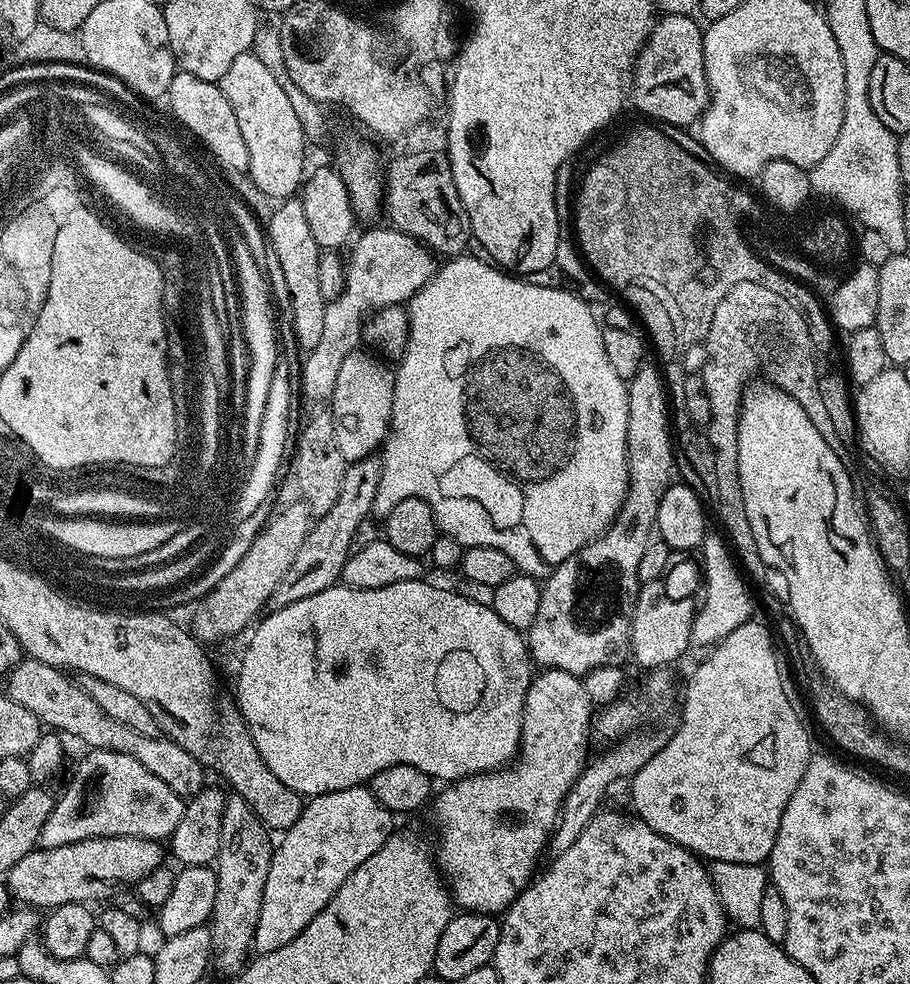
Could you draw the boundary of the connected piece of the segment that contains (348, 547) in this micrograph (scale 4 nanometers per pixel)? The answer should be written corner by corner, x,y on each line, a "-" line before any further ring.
375,455
351,461
345,467
338,502
334,502
327,514
313,523
298,554
294,554
294,562
290,562
290,570
286,570
282,582
274,586
274,594
270,594
266,605
268,612
276,612
282,606
290,606
290,602
298,602
302,598
310,598
310,594
336,587
344,575
344,563
353,551
358,526
373,515
372,503
378,490
381,467
381,461

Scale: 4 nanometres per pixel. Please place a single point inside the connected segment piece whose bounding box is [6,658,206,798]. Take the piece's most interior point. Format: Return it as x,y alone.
49,693

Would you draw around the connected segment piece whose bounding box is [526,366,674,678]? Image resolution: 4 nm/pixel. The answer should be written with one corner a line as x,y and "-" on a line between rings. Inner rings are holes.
645,366
638,370
638,374
634,374
634,378
627,381
628,386
628,493
624,499
623,506
616,519
612,521
612,525
605,530
596,540
591,540
582,550
578,550
570,558
566,558
566,562
562,562
547,576
543,581
540,590
540,602
538,604
538,618
534,618
534,622
526,629
526,639
528,641
528,650
532,654
533,661
541,669
557,668
558,670
566,670
570,674
583,678
590,670
601,668
607,664
620,664
623,656
627,657
630,652
632,642
632,615
634,614
634,606
636,599
640,593
640,579
638,578
638,561
642,559
642,553
645,552
646,546
653,539
654,529
656,527
656,515
658,514
658,502
662,502
662,494
666,494
669,484
673,483
672,476
672,444
674,448
674,432
670,427
670,392
664,389
664,380
660,377
661,369
659,367
651,368

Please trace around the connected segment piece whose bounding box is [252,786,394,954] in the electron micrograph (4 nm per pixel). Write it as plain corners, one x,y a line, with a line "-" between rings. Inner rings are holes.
371,787
347,788
334,790
321,796
311,797
298,814
298,822
294,826
285,828
278,843
272,849
270,874
266,874
266,890
262,890
262,914
258,914
258,926
252,939
255,951
263,954
278,950
278,946
286,946
306,926
310,926
312,919
322,911
334,898
338,886
382,847
382,842
394,831
393,812
378,798
374,798

